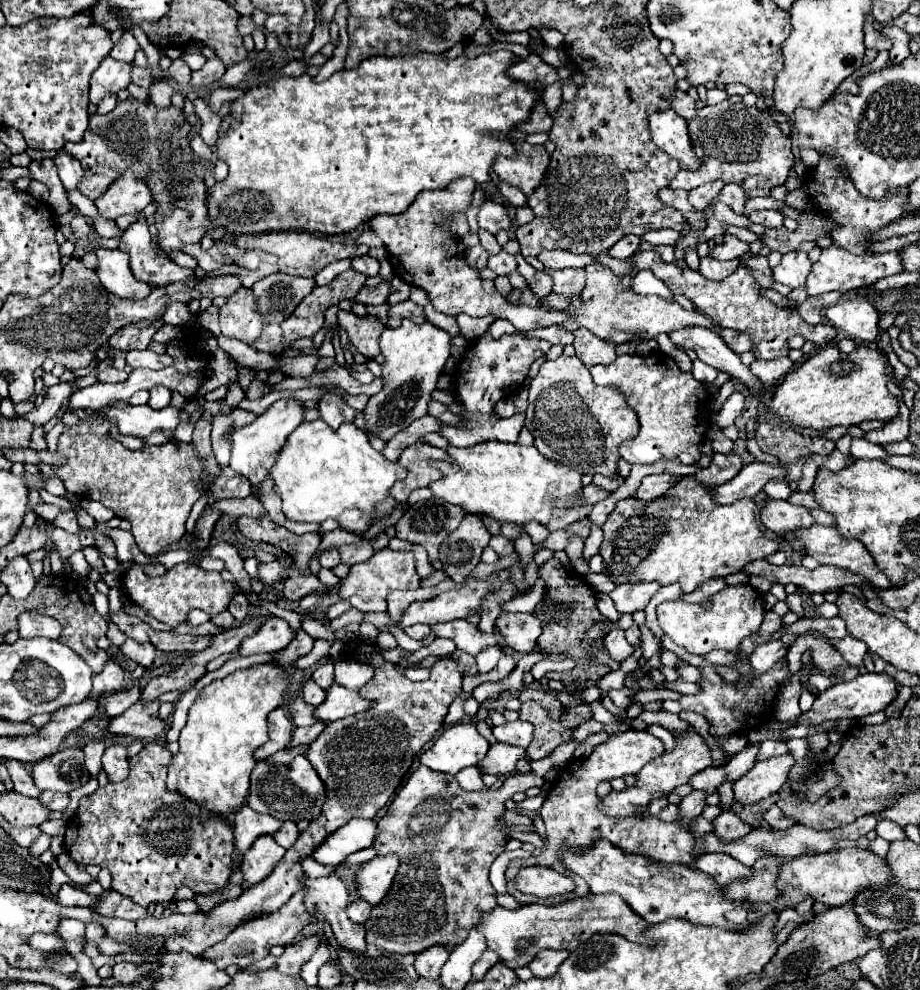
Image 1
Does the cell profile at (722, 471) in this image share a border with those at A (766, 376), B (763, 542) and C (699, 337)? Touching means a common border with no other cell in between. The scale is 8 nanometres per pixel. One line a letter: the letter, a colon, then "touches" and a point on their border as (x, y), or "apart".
A: apart
B: touches (702, 482)
C: apart

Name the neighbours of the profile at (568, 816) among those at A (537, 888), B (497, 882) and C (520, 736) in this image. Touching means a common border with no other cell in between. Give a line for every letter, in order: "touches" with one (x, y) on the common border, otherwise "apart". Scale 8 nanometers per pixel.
A: touches (564, 876)
B: touches (506, 884)
C: apart

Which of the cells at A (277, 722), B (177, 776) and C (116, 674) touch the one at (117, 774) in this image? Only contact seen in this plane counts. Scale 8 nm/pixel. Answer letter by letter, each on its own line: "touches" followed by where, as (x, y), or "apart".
A: apart
B: apart
C: apart

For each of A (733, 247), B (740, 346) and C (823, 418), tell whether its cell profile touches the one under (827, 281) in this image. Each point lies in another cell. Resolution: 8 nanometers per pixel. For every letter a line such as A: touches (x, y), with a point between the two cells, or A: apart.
A: apart
B: apart
C: apart

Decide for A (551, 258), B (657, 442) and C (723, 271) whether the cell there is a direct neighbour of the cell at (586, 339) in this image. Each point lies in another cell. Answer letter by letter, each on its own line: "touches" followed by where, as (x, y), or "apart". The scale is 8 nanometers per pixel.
A: apart
B: touches (603, 364)
C: apart

